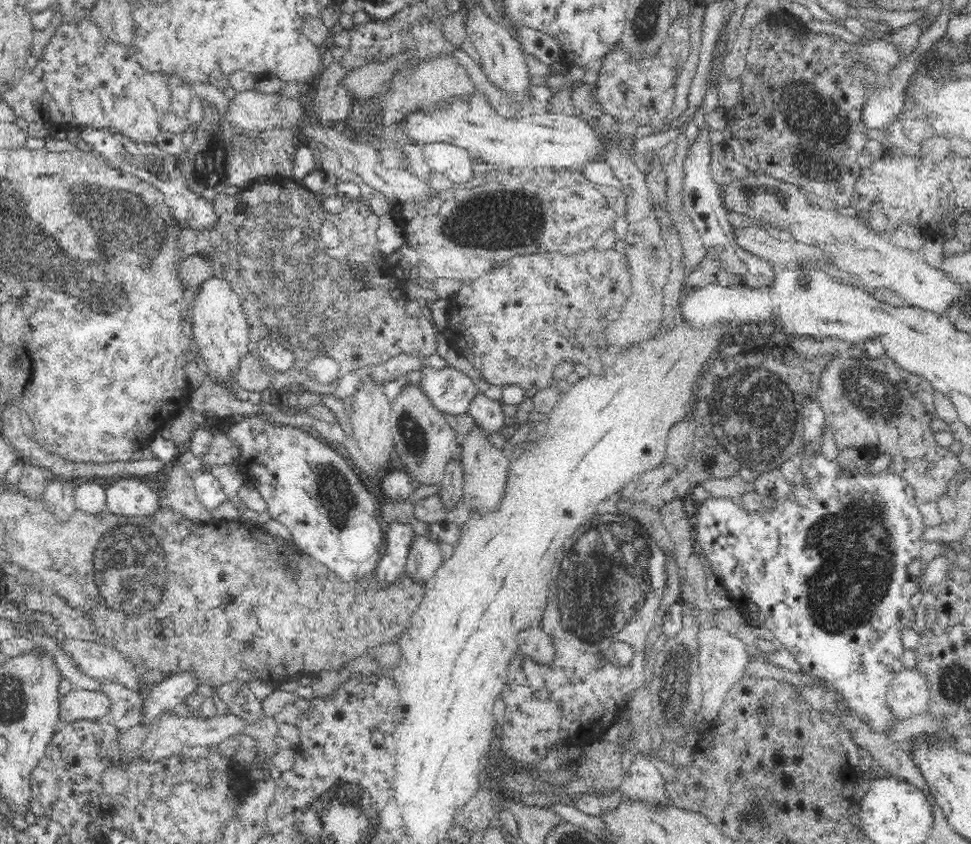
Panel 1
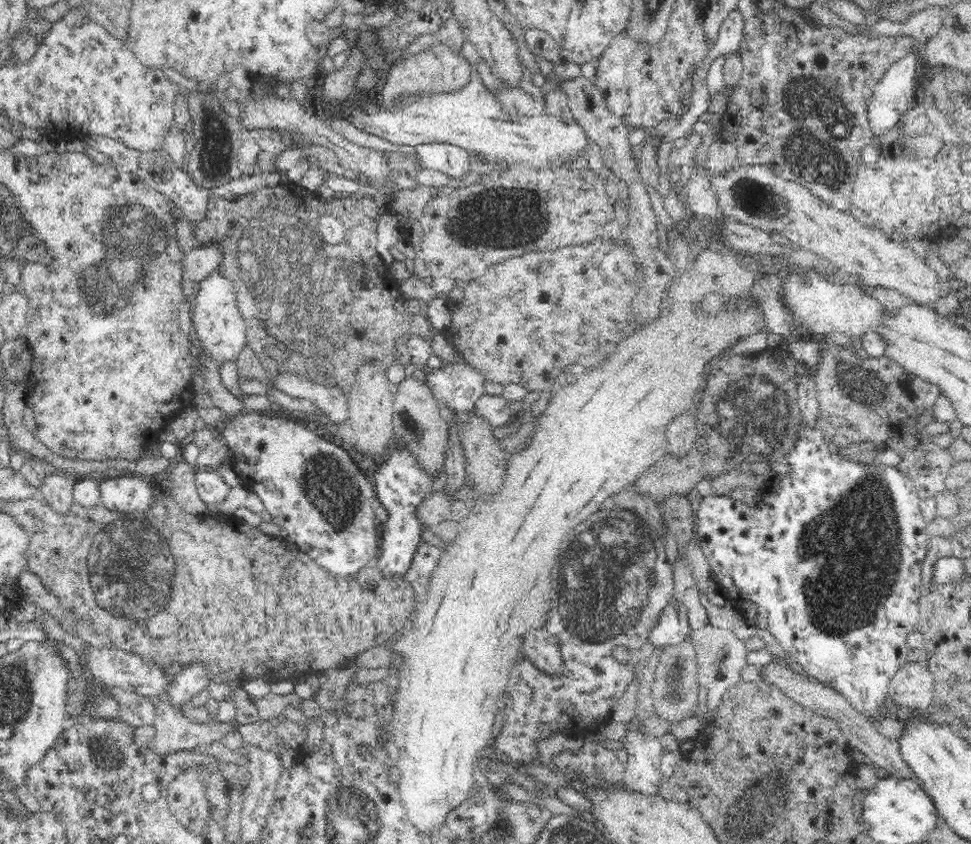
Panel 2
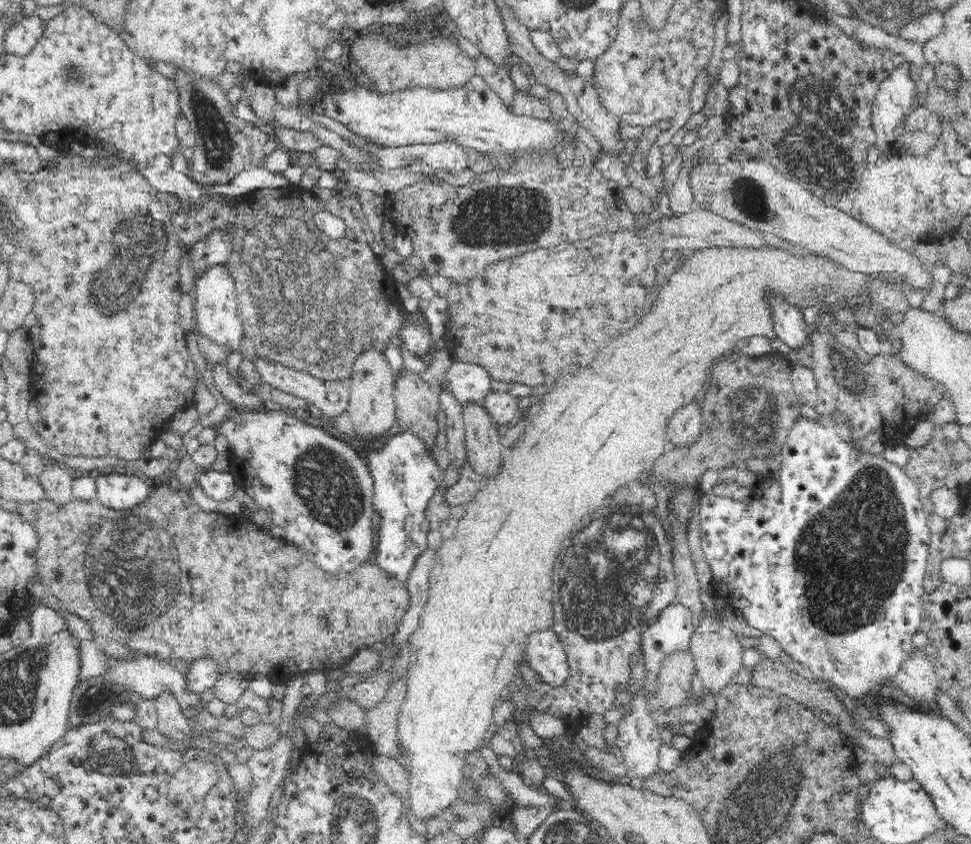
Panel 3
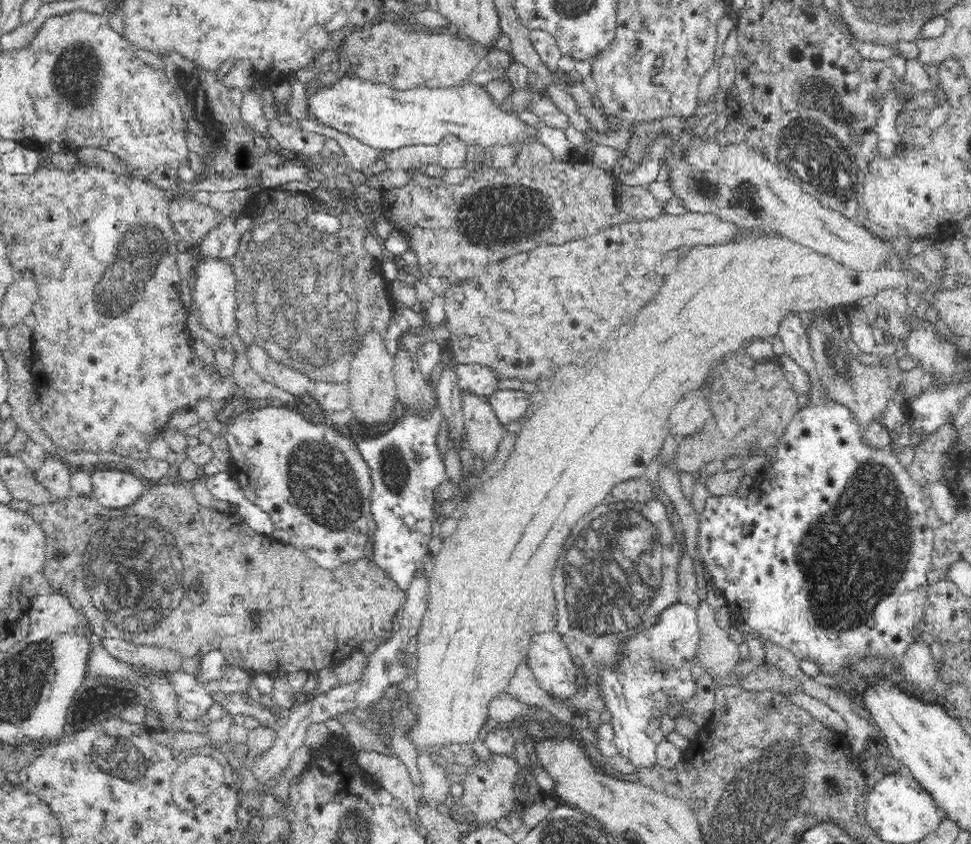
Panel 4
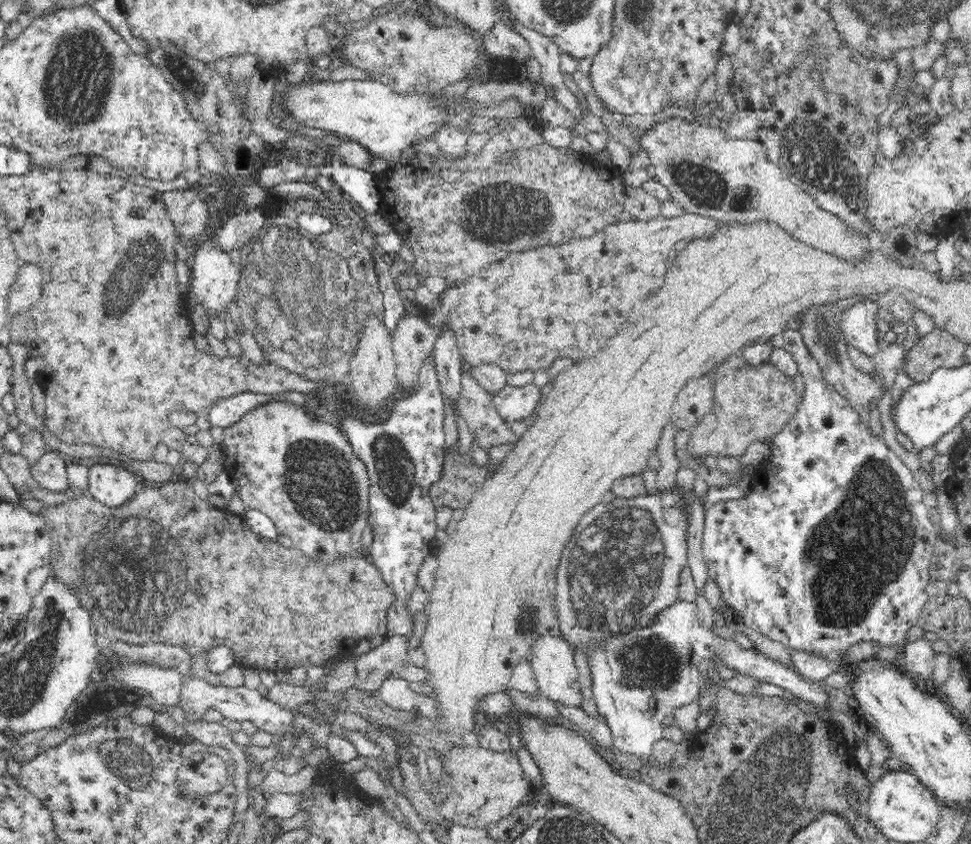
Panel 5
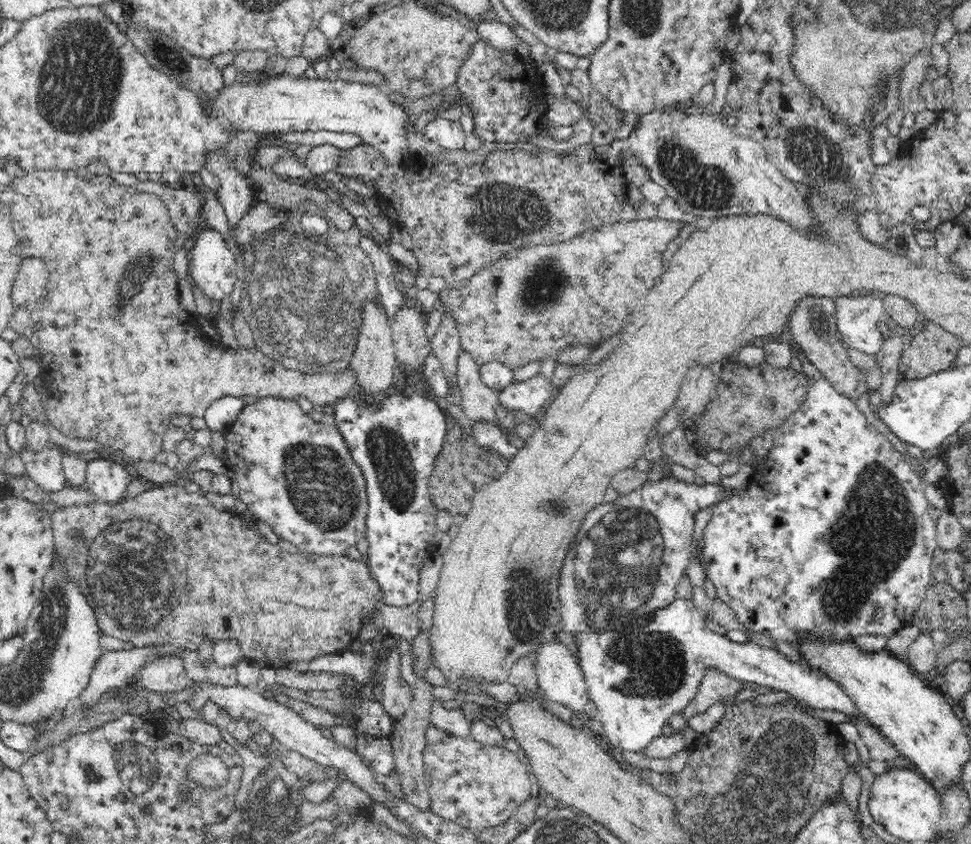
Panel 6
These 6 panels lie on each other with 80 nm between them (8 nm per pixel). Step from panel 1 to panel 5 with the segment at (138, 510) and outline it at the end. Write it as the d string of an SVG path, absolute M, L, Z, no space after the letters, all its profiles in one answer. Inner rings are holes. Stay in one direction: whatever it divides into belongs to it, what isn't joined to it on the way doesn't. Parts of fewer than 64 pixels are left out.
M96 464L89 469L88 494L102 505L119 507L134 498L143 482L123 465Z

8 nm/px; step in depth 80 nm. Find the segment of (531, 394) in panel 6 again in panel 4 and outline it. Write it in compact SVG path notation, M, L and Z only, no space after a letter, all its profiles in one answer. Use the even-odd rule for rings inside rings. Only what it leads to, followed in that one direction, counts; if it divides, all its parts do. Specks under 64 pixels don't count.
M497 389L486 397L486 403L492 407L494 415L502 425L523 420L531 410L528 394L521 390Z

